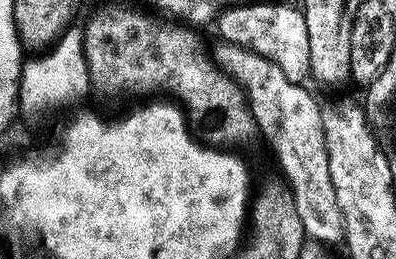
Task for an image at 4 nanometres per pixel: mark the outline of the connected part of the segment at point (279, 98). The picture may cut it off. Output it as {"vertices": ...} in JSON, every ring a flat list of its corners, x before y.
{"vertices":[[228,49,226,51,228,52,223,55,221,61,218,61,219,68,224,71,229,70,231,74,234,74,235,80,241,86,247,87,250,91,252,88,253,93,249,92,247,99,249,104,252,104,252,120,255,128,257,130,260,128,264,132,266,140,279,139,280,141,280,148,277,149,276,153,281,157,281,167,288,172,286,181,298,202,298,212,304,224,305,234,311,240,313,237,316,241,343,242,345,240,344,215,336,201,334,183,331,182,331,175,328,170,326,139,324,138,322,115,320,114,321,102,316,101,315,95,310,90,304,89,308,87,305,87,301,82,286,79,286,75,283,73,282,67,278,67,278,63,270,63,270,59,266,59,249,49]]}

